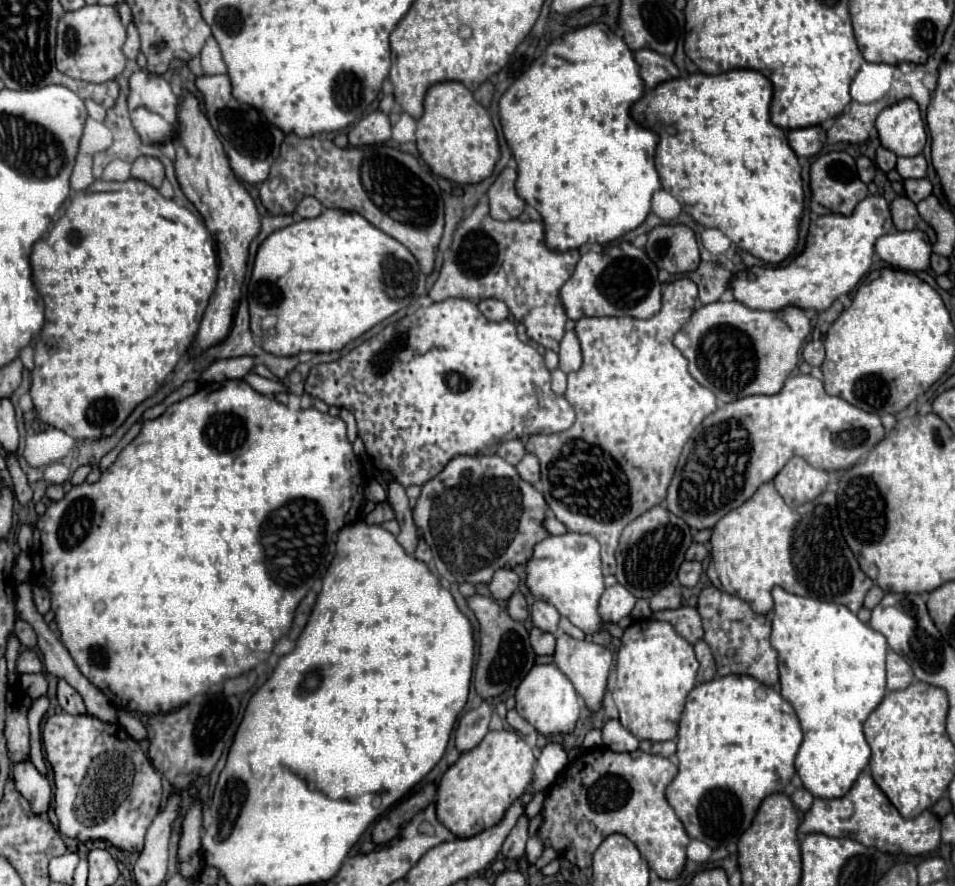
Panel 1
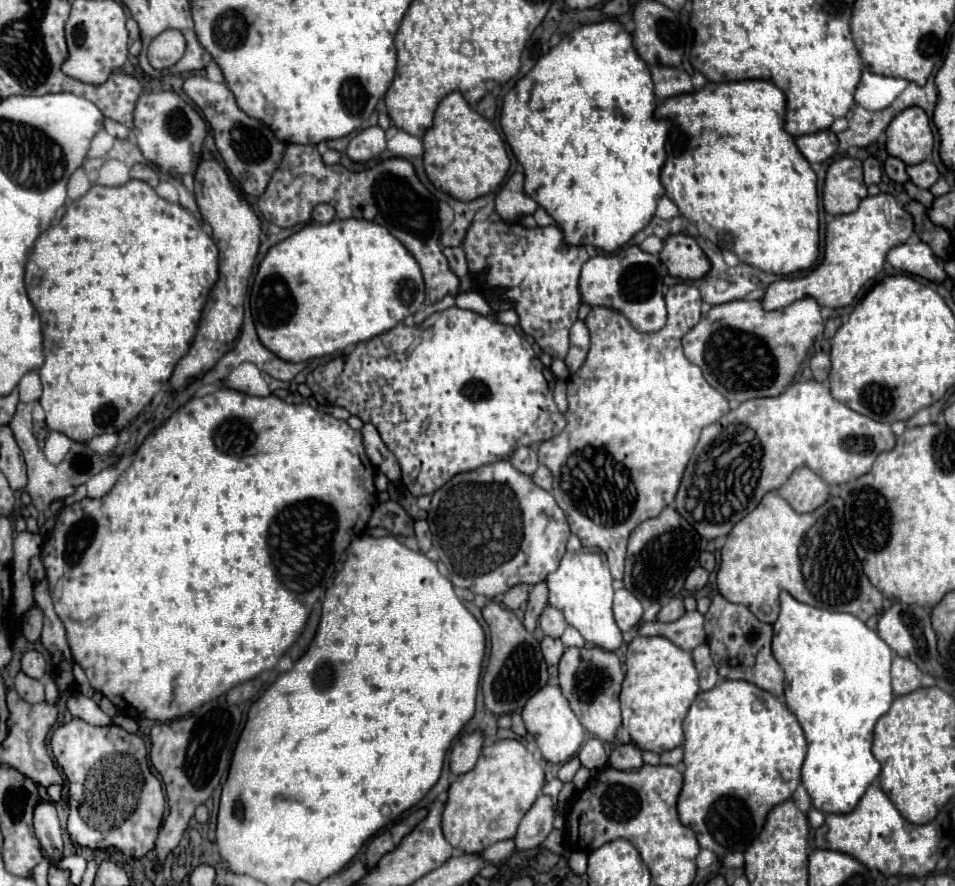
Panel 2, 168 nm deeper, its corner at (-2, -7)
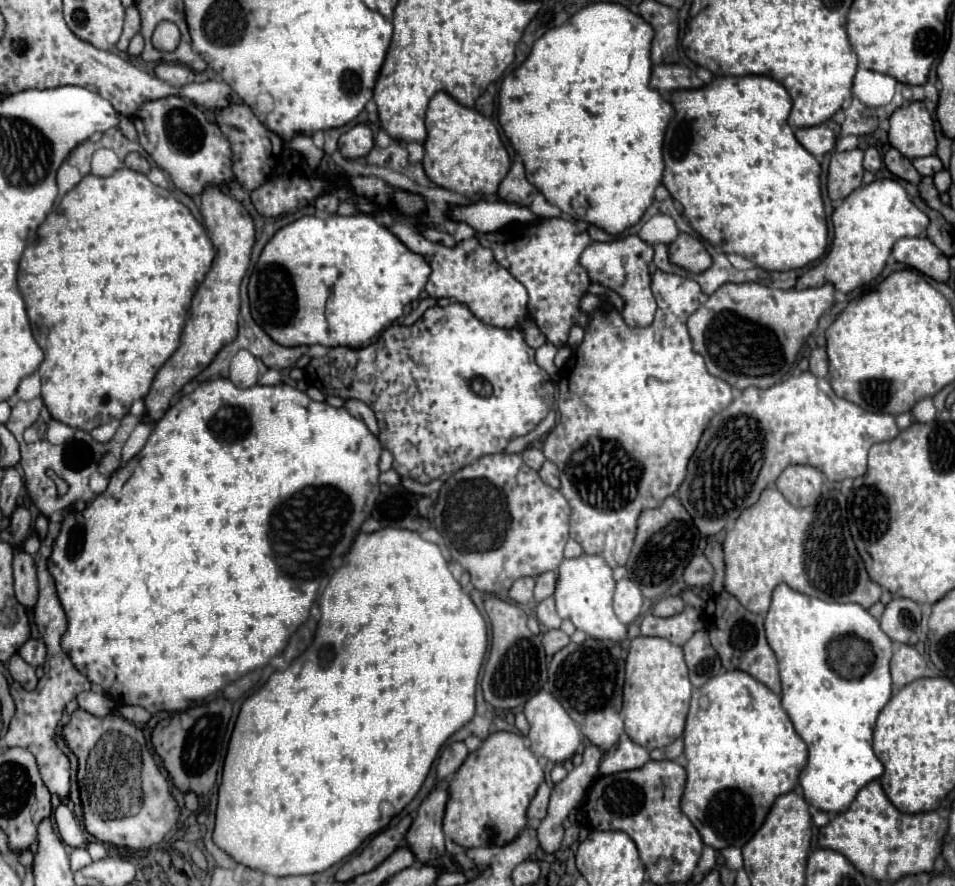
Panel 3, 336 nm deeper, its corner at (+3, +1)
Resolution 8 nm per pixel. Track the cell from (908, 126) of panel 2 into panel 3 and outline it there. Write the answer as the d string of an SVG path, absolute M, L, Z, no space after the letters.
M919 102L895 110L889 118L889 124L889 144L903 156L913 160L935 152L937 140L933 132L933 120Z

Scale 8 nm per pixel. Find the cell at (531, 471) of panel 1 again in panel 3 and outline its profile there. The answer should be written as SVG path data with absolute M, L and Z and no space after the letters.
M547 460L547 462L541 466L539 476L541 476L541 480L543 480L545 484L549 484L549 486L553 486L553 488L559 488L559 470L557 470L557 466L555 466L553 462Z

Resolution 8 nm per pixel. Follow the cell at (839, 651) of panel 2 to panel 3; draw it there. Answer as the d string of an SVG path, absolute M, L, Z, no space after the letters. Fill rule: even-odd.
M779 584L773 590L773 602L765 616L765 632L779 662L783 708L809 748L807 766L799 776L805 800L823 812L845 812L857 792L883 774L883 764L873 754L871 738L875 720L891 698L889 658L893 642L859 604L825 602L805 596L787 584ZM841 636L867 642L875 654L867 674L861 678L845 680L829 662L829 644Z

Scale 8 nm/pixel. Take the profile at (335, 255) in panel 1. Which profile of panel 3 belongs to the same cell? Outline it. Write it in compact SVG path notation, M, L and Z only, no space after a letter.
M331 214L325 218L319 216L303 216L287 226L283 226L263 248L257 266L249 278L249 302L251 302L251 316L253 320L281 346L311 346L311 344L321 344L321 346L351 346L351 348L363 348L369 346L389 324L393 324L403 312L405 306L409 306L411 302L415 302L423 290L423 286L427 284L427 278L431 274L429 264L423 260L423 256L413 254L395 234L391 234L385 226L381 226L375 218L367 216L367 214L353 214L353 216L339 216L339 214Z

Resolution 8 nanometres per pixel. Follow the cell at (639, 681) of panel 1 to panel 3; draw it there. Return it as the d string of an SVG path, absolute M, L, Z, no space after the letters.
M637 636L625 660L623 720L627 736L647 750L663 748L675 742L685 728L685 716L691 700L691 682L681 646L657 636Z

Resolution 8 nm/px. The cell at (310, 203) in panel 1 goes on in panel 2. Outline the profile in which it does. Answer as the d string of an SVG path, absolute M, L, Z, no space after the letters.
M318 204L314 208L314 212L312 212L312 220L314 222L326 224L326 222L332 222L334 218L336 218L336 212L334 212L334 208L330 204Z

